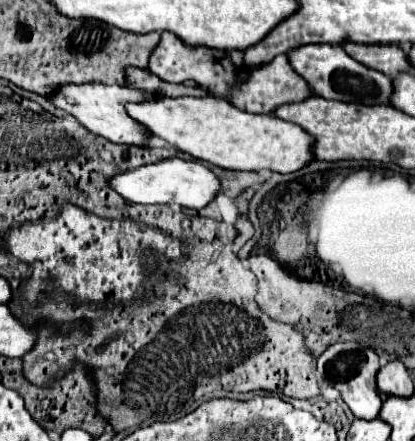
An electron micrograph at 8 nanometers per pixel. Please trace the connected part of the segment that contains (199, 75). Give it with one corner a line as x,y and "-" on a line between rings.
163,33
163,41
159,43
159,49
151,55
151,73
155,73
161,81
167,83
183,83
183,81
195,81
201,89
209,91
215,97
231,101
235,107
247,111
247,113
273,113
279,105
287,103
299,103
309,97
313,97
311,85
295,73
295,69
289,63
287,55
277,55
271,63
259,65
255,69
249,69
249,79
239,81
237,69
233,67
231,59
223,51
199,47
199,49
187,49
173,33

